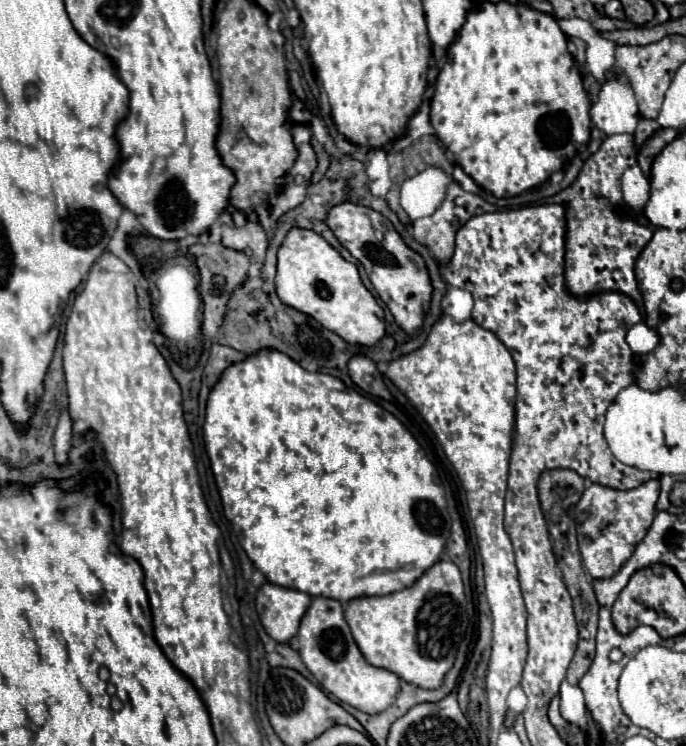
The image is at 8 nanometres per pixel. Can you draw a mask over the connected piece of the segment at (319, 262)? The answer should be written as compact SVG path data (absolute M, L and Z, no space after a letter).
M292 228L286 234L278 250L274 284L278 298L286 306L312 316L350 344L374 346L384 336L384 320L376 314L384 310L362 284L358 268L352 262L346 262L320 234L312 230Z

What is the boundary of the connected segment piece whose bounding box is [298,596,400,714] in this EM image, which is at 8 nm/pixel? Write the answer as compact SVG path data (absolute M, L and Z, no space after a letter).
M324 596L312 598L306 614L300 620L298 640L300 640L300 656L306 668L312 672L318 684L324 690L332 692L338 700L352 704L354 708L366 714L382 712L390 704L394 704L394 696L398 694L400 688L400 678L386 668L378 668L366 662L344 620L342 602Z

